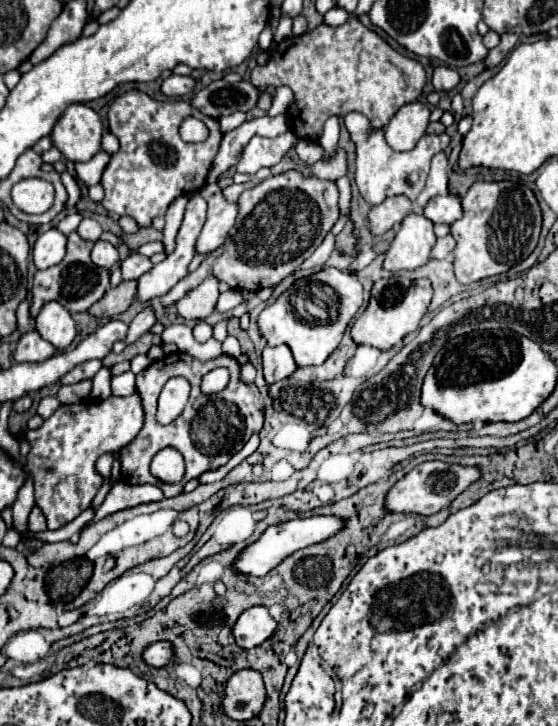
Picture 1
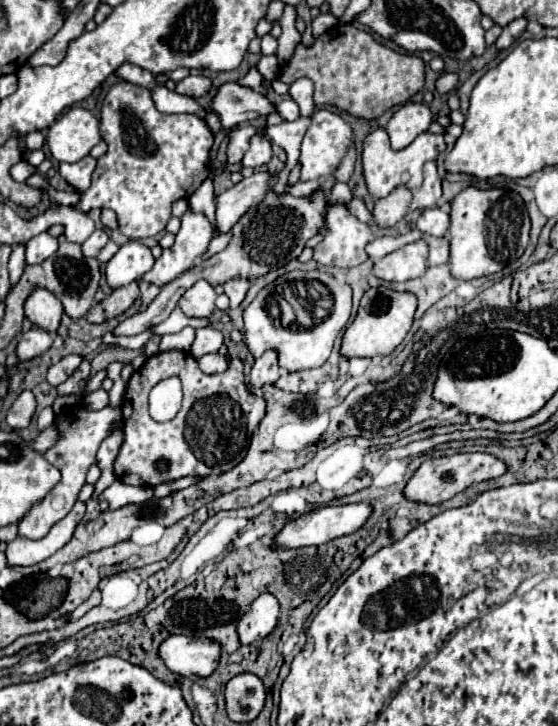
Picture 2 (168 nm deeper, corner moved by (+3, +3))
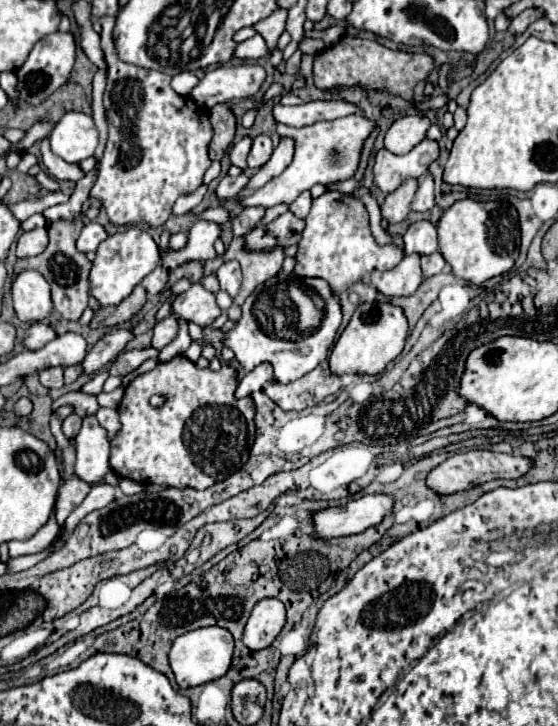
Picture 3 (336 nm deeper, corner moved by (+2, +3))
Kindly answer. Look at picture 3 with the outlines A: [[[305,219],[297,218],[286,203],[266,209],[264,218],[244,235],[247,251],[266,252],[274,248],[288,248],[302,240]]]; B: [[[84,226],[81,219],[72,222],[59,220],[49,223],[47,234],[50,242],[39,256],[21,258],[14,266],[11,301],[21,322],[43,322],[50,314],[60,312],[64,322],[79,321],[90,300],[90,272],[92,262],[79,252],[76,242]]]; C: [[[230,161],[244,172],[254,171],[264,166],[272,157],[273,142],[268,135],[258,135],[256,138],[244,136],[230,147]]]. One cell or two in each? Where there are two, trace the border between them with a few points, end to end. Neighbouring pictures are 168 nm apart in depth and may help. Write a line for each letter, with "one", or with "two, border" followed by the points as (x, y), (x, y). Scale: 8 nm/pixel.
A: two, border (288, 209), (268, 223), (259, 225)
B: two, border (12, 280), (24, 269), (35, 269), (49, 283), (51, 300), (55, 311)
C: two, border (253, 139), (246, 157), (248, 169)

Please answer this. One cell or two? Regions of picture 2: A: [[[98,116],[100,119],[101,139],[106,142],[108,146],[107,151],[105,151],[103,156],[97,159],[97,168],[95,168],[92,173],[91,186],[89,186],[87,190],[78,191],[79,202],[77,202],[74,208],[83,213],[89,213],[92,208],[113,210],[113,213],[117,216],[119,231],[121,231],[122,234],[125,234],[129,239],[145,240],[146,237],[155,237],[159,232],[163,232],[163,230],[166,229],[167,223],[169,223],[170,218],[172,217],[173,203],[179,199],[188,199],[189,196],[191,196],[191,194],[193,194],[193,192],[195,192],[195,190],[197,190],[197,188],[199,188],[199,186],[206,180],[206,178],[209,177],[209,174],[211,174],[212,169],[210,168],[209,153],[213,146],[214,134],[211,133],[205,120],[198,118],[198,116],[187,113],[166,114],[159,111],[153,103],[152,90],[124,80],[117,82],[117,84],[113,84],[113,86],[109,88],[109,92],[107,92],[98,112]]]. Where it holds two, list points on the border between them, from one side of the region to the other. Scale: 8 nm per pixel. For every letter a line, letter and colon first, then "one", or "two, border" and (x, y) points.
A: one

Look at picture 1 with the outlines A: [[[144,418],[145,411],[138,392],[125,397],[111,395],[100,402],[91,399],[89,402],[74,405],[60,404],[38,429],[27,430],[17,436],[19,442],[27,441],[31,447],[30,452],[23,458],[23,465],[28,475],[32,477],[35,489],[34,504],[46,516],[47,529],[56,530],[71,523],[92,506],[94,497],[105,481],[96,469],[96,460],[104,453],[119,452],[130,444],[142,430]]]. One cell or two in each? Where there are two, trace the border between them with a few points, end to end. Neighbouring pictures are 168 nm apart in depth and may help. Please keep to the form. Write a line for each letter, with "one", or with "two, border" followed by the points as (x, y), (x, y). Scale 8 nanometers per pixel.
A: one

